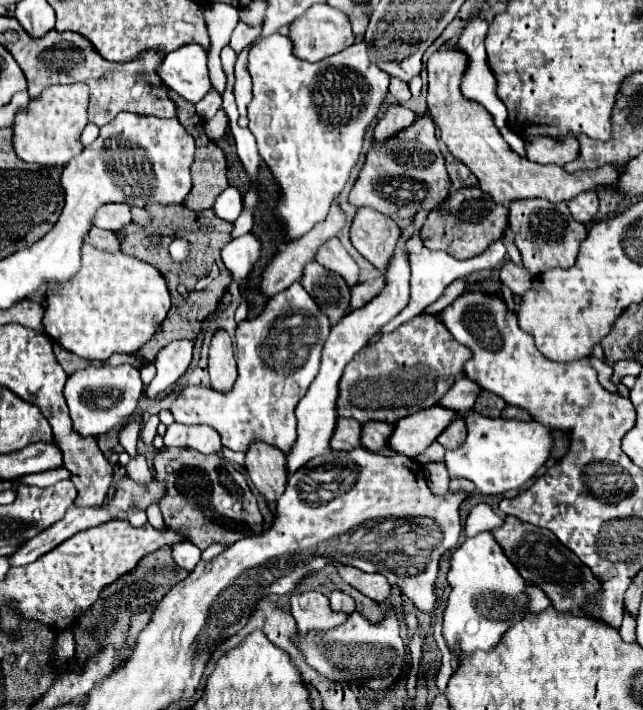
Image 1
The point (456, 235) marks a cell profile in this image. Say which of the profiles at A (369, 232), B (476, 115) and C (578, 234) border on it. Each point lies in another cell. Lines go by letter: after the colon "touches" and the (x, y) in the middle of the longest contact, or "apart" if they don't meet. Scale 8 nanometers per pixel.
A: apart
B: touches (490, 197)
C: touches (507, 215)

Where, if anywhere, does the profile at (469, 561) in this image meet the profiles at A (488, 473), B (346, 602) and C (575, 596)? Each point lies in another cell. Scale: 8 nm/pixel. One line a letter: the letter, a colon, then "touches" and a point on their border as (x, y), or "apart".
A: apart
B: apart
C: touches (508, 559)

